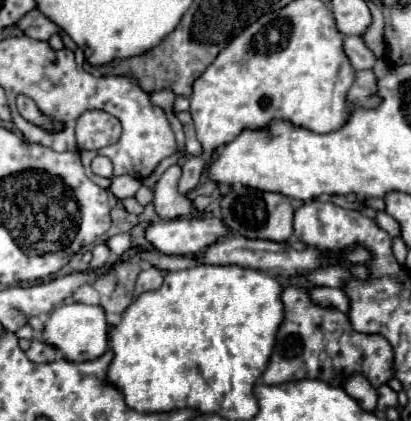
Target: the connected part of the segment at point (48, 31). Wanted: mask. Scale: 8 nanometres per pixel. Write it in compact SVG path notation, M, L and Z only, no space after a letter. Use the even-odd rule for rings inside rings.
M38 8L28 12L18 24L16 24L26 36L36 40L48 40L52 34L60 32L60 26L54 24L50 18L46 18Z

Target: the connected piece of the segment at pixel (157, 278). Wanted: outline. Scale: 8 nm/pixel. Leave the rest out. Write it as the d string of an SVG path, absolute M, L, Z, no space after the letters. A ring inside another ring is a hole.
M148 266L146 270L142 270L142 272L138 274L138 280L136 280L136 290L134 290L134 294L136 294L136 296L140 296L142 292L156 290L156 288L160 288L162 280L164 280L162 272L160 272L158 268L154 268L154 266Z

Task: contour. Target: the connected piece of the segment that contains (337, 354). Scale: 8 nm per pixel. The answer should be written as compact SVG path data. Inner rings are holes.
M286 288L282 292L284 320L276 334L276 346L270 362L262 374L266 384L282 384L288 380L328 380L330 384L342 384L344 374L360 372L374 388L392 378L392 346L384 336L366 336L354 332L346 314L334 308L320 308L310 302L306 288Z

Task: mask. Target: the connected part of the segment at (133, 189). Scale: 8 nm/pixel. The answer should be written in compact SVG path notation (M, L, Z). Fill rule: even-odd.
M114 176L110 192L118 200L124 200L124 198L134 198L136 192L140 190L140 186L142 186L142 182L138 178L132 178L132 176Z

